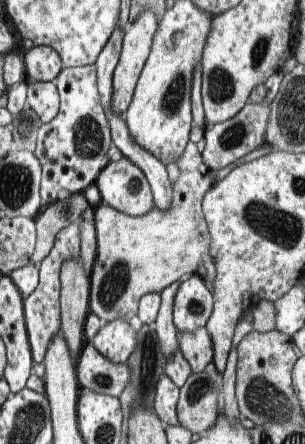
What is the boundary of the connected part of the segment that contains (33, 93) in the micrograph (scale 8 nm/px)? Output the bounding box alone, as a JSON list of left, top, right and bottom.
[27,81,59,124]

